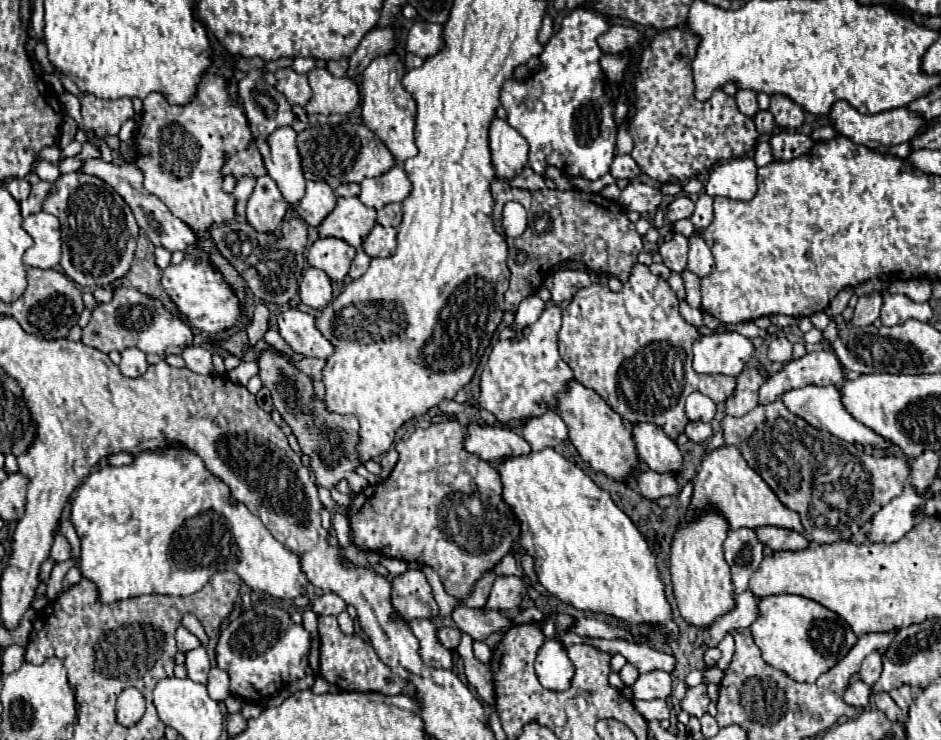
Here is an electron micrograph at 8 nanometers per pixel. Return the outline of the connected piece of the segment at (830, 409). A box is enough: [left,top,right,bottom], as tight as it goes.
[780,386,888,448]

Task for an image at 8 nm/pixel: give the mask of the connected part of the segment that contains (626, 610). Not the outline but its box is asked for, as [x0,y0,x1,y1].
[498,448,680,644]

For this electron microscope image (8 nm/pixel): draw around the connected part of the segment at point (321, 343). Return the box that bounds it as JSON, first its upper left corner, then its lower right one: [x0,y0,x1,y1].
[278,308,334,358]

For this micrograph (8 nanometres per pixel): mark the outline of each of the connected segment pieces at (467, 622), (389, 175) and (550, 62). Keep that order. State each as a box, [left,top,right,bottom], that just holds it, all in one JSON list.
[[452,606,512,640],[358,166,412,210],[502,4,618,181]]

